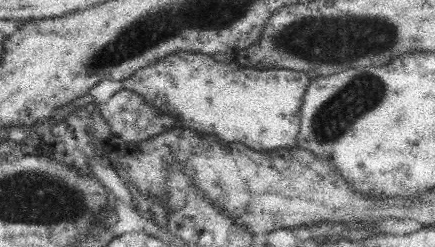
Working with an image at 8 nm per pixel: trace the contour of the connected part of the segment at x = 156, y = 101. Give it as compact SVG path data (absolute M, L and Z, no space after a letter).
M176 52L145 69L139 69L131 77L120 81L123 90L135 93L145 105L158 109L175 119L176 127L189 127L199 133L219 137L221 141L239 141L253 151L261 149L290 148L296 145L300 122L300 108L306 85L310 78L301 71L289 69L257 70L247 68L233 57L229 63L214 61L212 56L192 52Z

